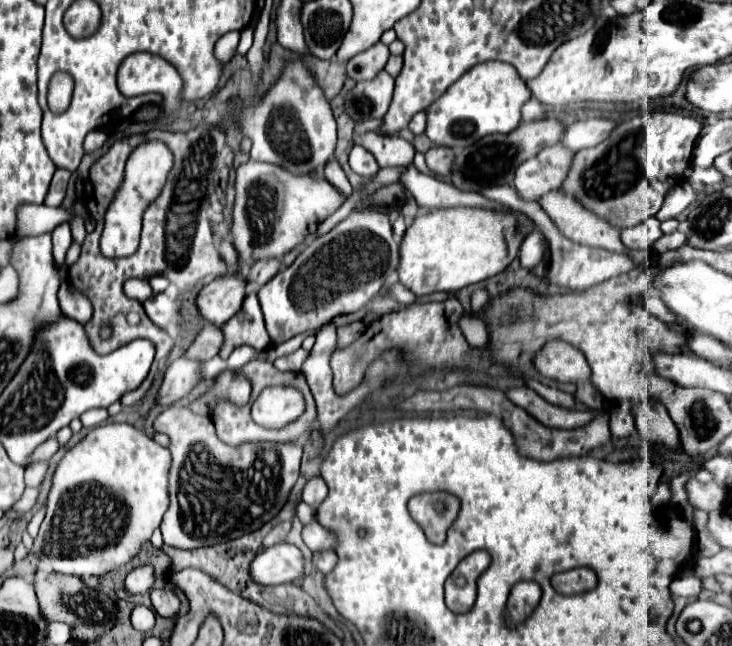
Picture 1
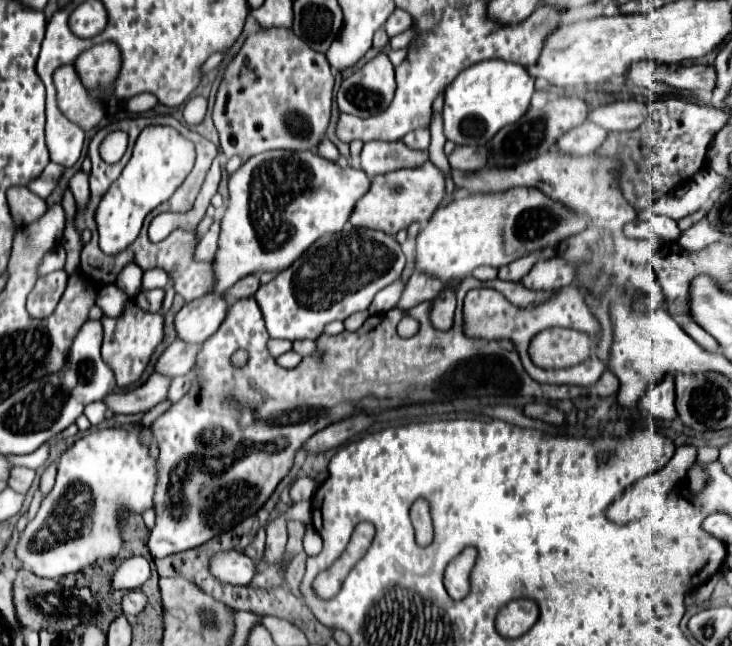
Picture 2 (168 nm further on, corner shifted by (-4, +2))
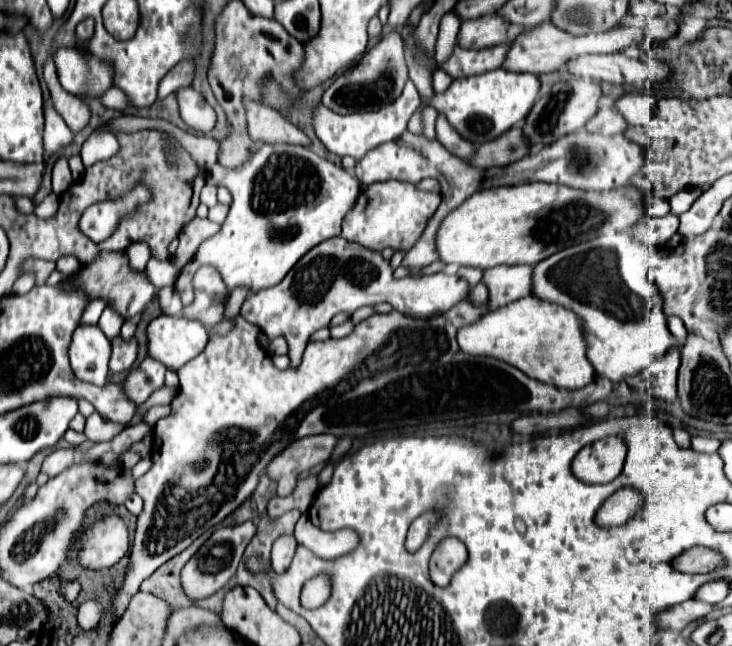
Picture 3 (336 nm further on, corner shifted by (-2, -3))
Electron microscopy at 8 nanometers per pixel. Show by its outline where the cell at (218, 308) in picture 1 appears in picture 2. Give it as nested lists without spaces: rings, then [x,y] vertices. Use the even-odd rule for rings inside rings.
[[[205,294],[193,302],[187,302],[175,314],[177,340],[185,344],[203,344],[217,332],[227,314],[227,300],[223,296]]]

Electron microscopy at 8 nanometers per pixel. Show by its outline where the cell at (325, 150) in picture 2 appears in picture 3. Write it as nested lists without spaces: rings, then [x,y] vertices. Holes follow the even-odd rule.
[[[245,101],[245,109],[249,133],[253,139],[261,143],[299,143],[307,147],[311,145],[311,139],[301,129],[291,125],[287,119],[283,119],[277,111],[251,101]]]

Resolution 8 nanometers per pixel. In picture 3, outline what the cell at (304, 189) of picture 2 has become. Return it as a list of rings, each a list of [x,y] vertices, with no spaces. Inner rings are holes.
[[[289,143],[263,145],[261,151],[239,169],[223,169],[217,163],[207,171],[207,181],[227,187],[233,203],[221,231],[201,243],[197,255],[177,279],[183,305],[193,301],[189,279],[201,265],[217,267],[231,291],[247,285],[255,293],[281,283],[309,249],[329,237],[341,235],[341,221],[361,191],[361,181],[355,175],[315,155],[309,147]]]

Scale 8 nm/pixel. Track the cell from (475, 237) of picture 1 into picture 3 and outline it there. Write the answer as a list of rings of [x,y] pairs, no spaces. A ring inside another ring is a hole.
[[[523,183],[477,191],[453,209],[437,229],[439,261],[459,267],[489,269],[497,265],[535,265],[573,243],[593,239],[599,227],[615,211],[627,211],[627,227],[645,219],[643,193],[623,187],[607,193],[587,193],[555,183]]]

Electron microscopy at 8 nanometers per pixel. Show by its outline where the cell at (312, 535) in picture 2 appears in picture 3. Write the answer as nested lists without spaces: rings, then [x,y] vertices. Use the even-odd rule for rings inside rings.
[[[301,515],[295,527],[295,539],[299,545],[311,549],[317,557],[323,559],[335,559],[345,553],[349,553],[353,547],[357,547],[357,533],[351,529],[341,529],[337,533],[325,533],[317,529],[307,515]]]

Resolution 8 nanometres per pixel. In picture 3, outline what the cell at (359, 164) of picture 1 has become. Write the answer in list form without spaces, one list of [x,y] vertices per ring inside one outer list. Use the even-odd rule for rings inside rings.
[[[405,131],[397,141],[389,141],[389,143],[383,143],[379,147],[375,147],[373,151],[369,151],[363,159],[357,161],[357,167],[355,167],[355,175],[361,179],[363,185],[371,185],[371,183],[379,183],[379,181],[389,181],[389,179],[401,179],[401,181],[411,181],[411,183],[417,183],[425,177],[435,177],[439,183],[441,183],[441,191],[443,191],[443,201],[435,213],[435,217],[427,223],[421,239],[409,249],[413,251],[413,255],[421,257],[421,259],[407,259],[407,263],[415,269],[421,269],[429,263],[433,263],[437,259],[437,251],[435,251],[435,231],[441,223],[441,219],[453,211],[455,207],[459,207],[469,195],[473,195],[479,185],[481,185],[481,179],[483,179],[483,169],[477,169],[477,167],[471,167],[467,165],[465,161],[461,161],[459,157],[451,155],[441,143],[437,141],[427,141],[425,137],[421,135],[413,135],[409,131]]]

